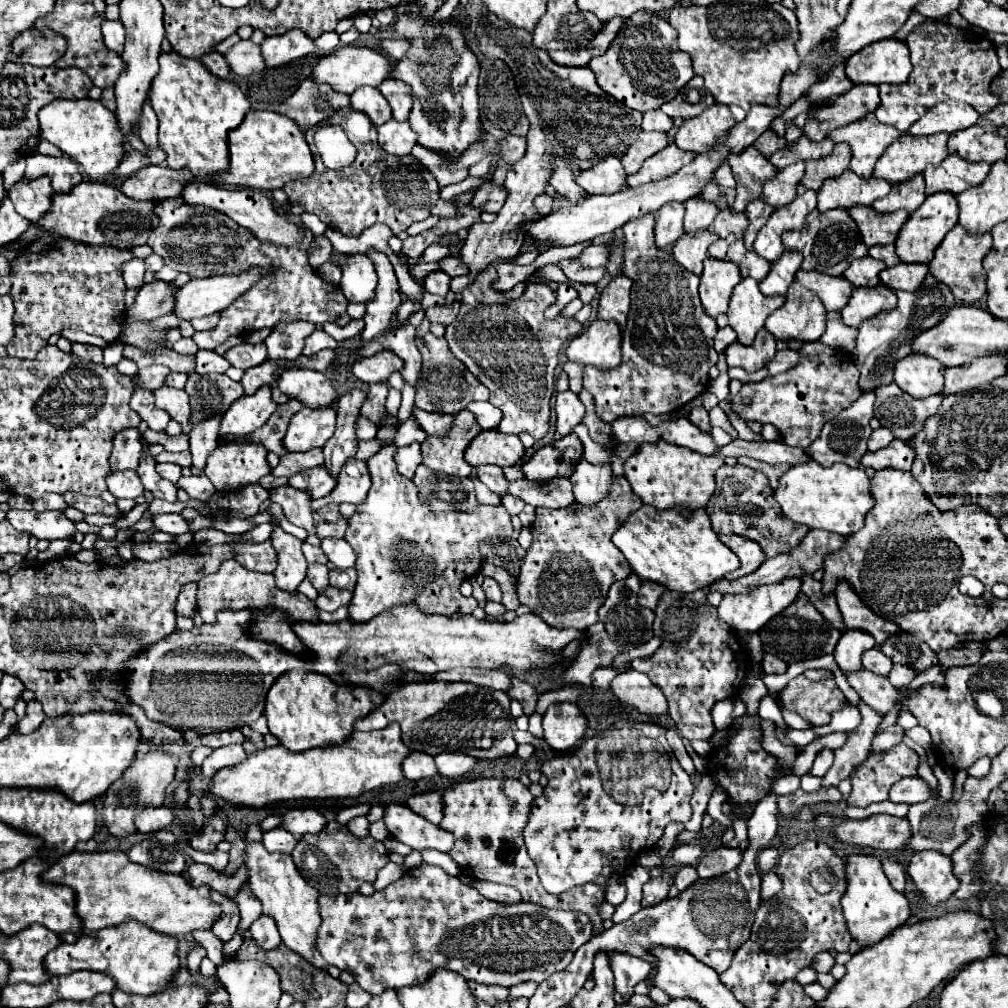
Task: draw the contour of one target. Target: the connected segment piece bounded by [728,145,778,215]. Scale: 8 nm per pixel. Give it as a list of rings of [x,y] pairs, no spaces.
[[[748,145],[742,153],[728,155],[728,163],[736,179],[736,201],[730,211],[738,215],[752,199],[762,195],[762,185],[776,177],[778,169],[770,165],[770,161],[764,159],[764,155],[754,145]]]

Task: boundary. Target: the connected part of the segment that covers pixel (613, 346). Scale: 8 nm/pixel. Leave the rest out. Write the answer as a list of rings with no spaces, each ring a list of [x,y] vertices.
[[[592,321],[584,333],[576,335],[568,347],[566,347],[566,359],[580,363],[580,365],[592,365],[596,369],[614,369],[622,361],[620,353],[620,339],[622,333],[618,331],[618,325],[614,321]]]

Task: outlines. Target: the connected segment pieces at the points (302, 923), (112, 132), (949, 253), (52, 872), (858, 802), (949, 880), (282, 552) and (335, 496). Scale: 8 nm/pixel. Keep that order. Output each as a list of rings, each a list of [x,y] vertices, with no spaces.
[[[246,843],[246,867],[250,869],[248,873],[248,885],[252,887],[252,893],[262,901],[262,911],[270,917],[274,917],[276,925],[278,925],[278,931],[280,931],[280,937],[282,937],[282,943],[296,951],[298,955],[302,955],[306,961],[312,961],[314,955],[314,947],[316,947],[316,931],[320,927],[320,911],[318,911],[318,891],[314,887],[310,887],[302,875],[298,873],[294,861],[290,855],[280,855],[280,853],[270,853],[264,849],[262,843]]]
[[[90,97],[86,99],[54,99],[52,103],[40,109],[40,133],[46,141],[62,149],[70,159],[74,159],[82,171],[98,181],[108,173],[114,173],[124,147],[122,147],[122,133],[116,123],[116,115],[106,109],[100,101]]]
[[[956,225],[952,231],[948,231],[944,241],[936,249],[934,259],[928,263],[930,275],[936,275],[936,279],[940,279],[940,283],[948,285],[956,303],[974,305],[986,293],[986,273],[982,269],[982,259],[988,255],[990,249],[992,249],[992,235],[990,233],[968,235],[960,225]]]
[[[74,851],[62,855],[46,873],[42,873],[42,879],[54,885],[66,885],[74,891],[82,935],[134,919],[152,931],[184,937],[194,929],[210,929],[220,915],[220,905],[210,899],[210,887],[192,887],[182,875],[160,873],[132,863],[122,851]]]
[[[898,743],[882,755],[870,755],[850,777],[852,793],[848,805],[866,807],[886,801],[890,787],[900,781],[900,777],[912,775],[916,775],[916,751],[904,743]]]
[[[916,851],[910,857],[908,875],[930,905],[946,901],[960,885],[952,871],[952,861],[940,851]]]
[[[270,519],[272,529],[272,537],[270,543],[278,553],[278,567],[274,571],[276,577],[276,585],[284,591],[296,591],[296,587],[300,585],[300,581],[306,575],[306,559],[302,555],[302,541],[290,533],[286,533],[278,519]]]
[[[350,459],[342,465],[340,475],[338,475],[338,485],[334,487],[334,491],[324,499],[312,500],[311,508],[314,512],[317,512],[328,503],[360,505],[360,503],[364,503],[368,489],[370,489],[370,475],[368,475],[366,463]]]

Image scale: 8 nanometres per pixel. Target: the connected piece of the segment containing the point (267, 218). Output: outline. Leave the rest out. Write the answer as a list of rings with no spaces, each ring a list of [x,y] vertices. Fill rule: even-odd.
[[[192,181],[184,187],[182,199],[188,205],[206,205],[210,209],[216,209],[216,211],[228,215],[238,225],[246,227],[262,243],[276,243],[276,245],[286,245],[286,247],[298,245],[300,247],[300,243],[304,241],[304,229],[296,227],[294,223],[288,223],[288,219],[284,219],[282,215],[276,215],[272,201],[266,195],[262,195],[262,191],[256,191],[256,189],[224,189],[220,185],[210,185],[210,183],[204,183],[204,181]]]

